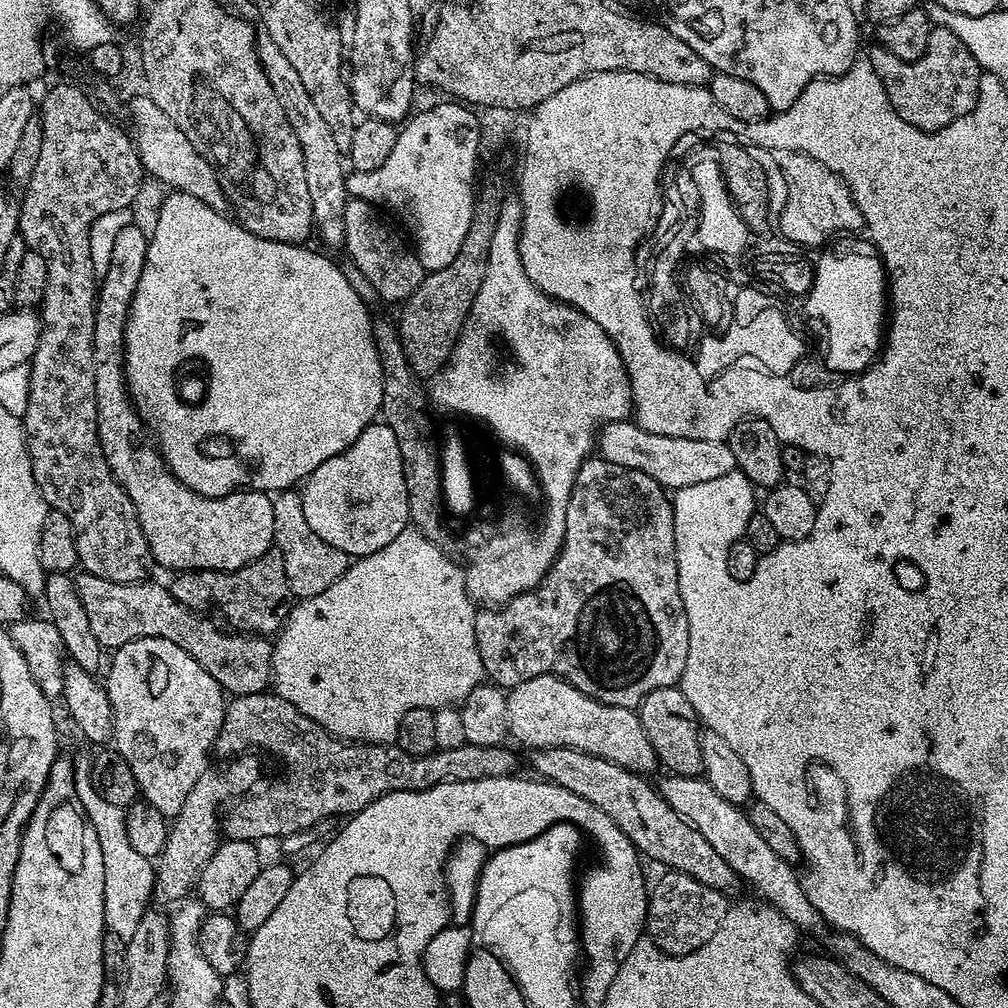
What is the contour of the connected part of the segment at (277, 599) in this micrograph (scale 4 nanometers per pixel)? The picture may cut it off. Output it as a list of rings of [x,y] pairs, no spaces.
[[[274,546],[253,564],[233,572],[184,570],[177,576],[180,577],[170,584],[170,591],[179,604],[193,610],[202,610],[200,608],[208,608],[213,604],[224,615],[225,622],[233,624],[231,627],[241,634],[279,633],[294,603],[282,554]]]

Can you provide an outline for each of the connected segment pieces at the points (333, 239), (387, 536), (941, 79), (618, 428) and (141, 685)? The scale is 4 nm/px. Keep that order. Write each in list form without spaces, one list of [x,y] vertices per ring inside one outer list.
[[[272,50],[266,56],[266,68],[269,80],[272,81],[273,88],[276,89],[277,96],[280,97],[280,105],[284,108],[284,113],[288,119],[288,125],[292,127],[292,132],[298,138],[300,149],[304,155],[304,170],[306,172],[306,186],[310,190],[312,199],[312,216],[314,228],[320,236],[332,248],[338,250],[344,248],[344,207],[349,202],[350,195],[346,183],[346,156],[338,150],[338,142],[334,142],[334,134],[330,134],[330,126],[326,126],[326,121],[322,119],[322,114],[318,114],[314,107],[314,101],[310,94],[306,94],[306,86],[302,86],[302,78],[298,78],[298,73],[290,62],[286,62],[286,54]]]
[[[383,422],[368,424],[345,452],[326,458],[307,476],[300,501],[310,530],[322,542],[338,546],[349,558],[369,556],[394,542],[410,524],[402,450],[398,450],[394,430]]]
[[[933,27],[930,42],[917,60],[899,60],[886,49],[873,46],[866,53],[869,66],[880,76],[888,95],[890,106],[910,126],[920,132],[937,132],[950,122],[970,114],[974,110],[974,102],[978,102],[980,93],[980,63],[970,54],[966,42],[958,38],[958,34],[949,28]]]
[[[631,419],[616,420],[613,424],[603,425],[598,452],[611,464],[630,466],[630,470],[642,470],[642,474],[650,474],[650,478],[659,481],[666,490],[695,486],[737,471],[734,450],[730,450],[728,443],[723,440],[650,434]]]
[[[143,636],[142,638],[138,638],[137,640],[131,640],[130,642],[126,642],[121,646],[121,648],[115,649],[111,653],[110,663],[107,665],[108,668],[108,680],[106,679],[106,687],[108,690],[108,697],[110,698],[110,702],[112,703],[112,740],[114,741],[115,751],[120,752],[122,754],[122,758],[126,758],[126,766],[130,766],[130,770],[134,772],[134,778],[138,782],[138,786],[140,787],[140,796],[142,800],[149,804],[150,807],[154,807],[155,810],[158,810],[159,814],[167,818],[174,818],[178,814],[178,810],[182,810],[182,802],[186,802],[186,794],[190,794],[190,790],[194,790],[194,782],[198,782],[198,778],[203,772],[209,767],[210,761],[208,761],[208,752],[210,756],[210,751],[213,749],[213,746],[216,743],[216,735],[218,734],[218,730],[222,726],[222,718],[224,717],[224,709],[226,707],[226,693],[224,689],[221,688],[220,684],[211,677],[210,674],[206,672],[199,664],[198,661],[195,660],[194,657],[191,657],[186,649],[182,646],[178,646],[174,642],[170,642],[166,638],[154,638],[153,636]]]

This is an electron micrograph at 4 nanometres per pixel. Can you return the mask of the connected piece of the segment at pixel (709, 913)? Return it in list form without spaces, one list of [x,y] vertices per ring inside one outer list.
[[[668,870],[663,874],[665,876],[656,885],[651,885],[648,893],[647,939],[657,944],[667,956],[685,956],[691,952],[699,952],[702,946],[710,942],[710,938],[714,938],[714,934],[720,928],[722,918],[726,918],[730,907],[729,897],[710,886],[702,886],[702,882],[690,878],[685,872]]]

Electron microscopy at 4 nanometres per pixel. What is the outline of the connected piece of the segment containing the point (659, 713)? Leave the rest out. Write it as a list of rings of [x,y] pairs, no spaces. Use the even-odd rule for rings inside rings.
[[[679,687],[663,688],[646,694],[638,709],[638,715],[642,730],[646,730],[646,738],[650,738],[650,744],[654,746],[657,761],[663,767],[665,764],[669,773],[694,777],[703,773],[701,729],[693,719],[694,713],[686,694],[680,691]]]

